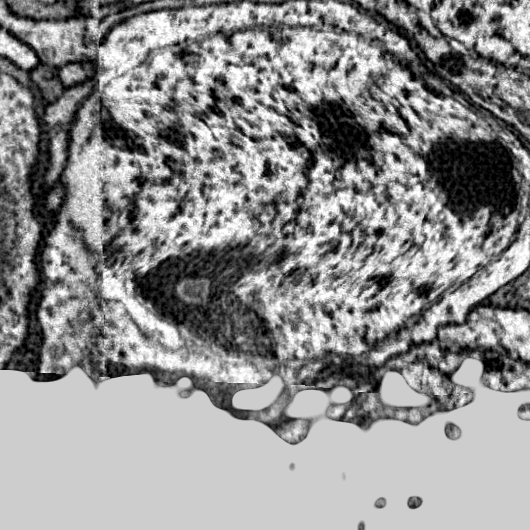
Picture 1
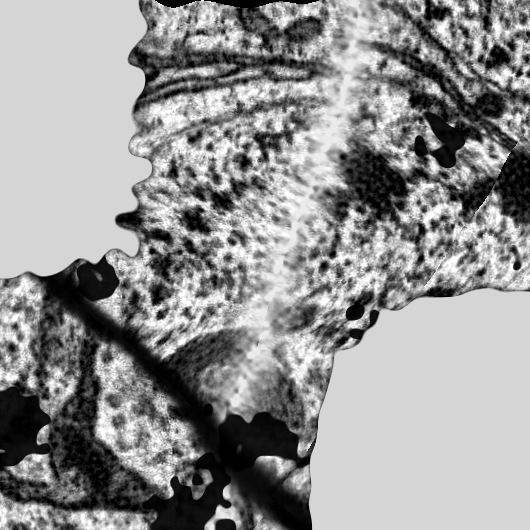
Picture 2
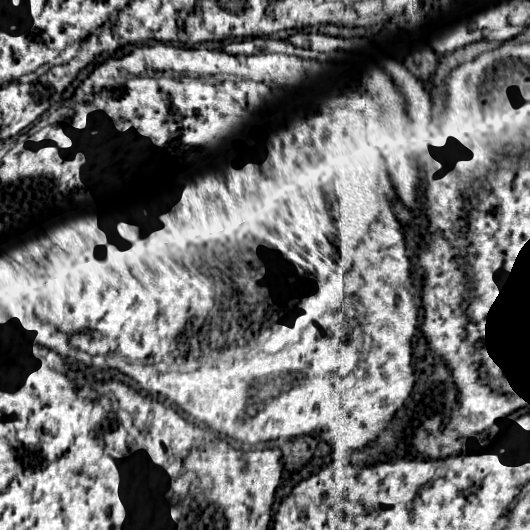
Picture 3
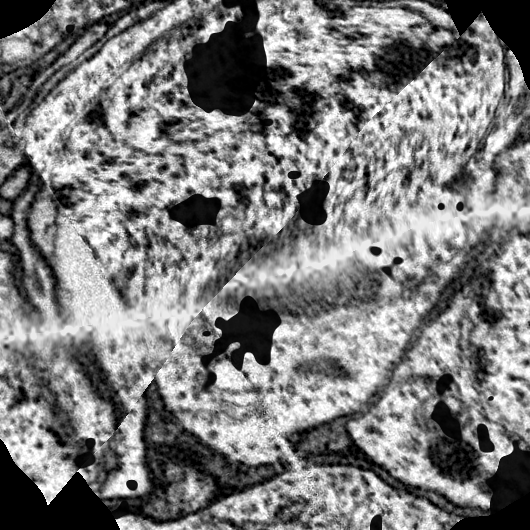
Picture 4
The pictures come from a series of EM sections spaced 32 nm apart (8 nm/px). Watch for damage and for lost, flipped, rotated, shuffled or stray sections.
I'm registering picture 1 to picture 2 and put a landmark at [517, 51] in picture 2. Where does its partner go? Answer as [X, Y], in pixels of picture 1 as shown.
[483, 12]

